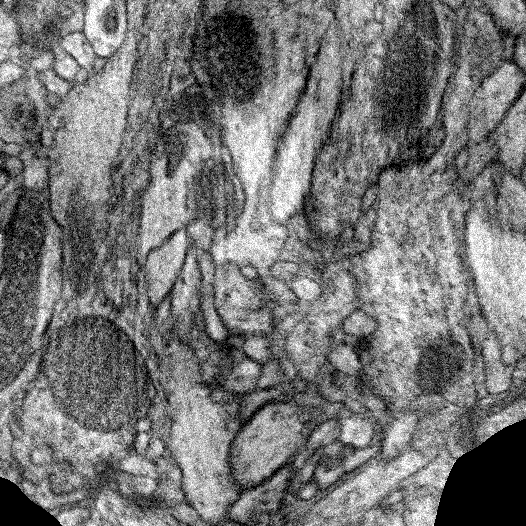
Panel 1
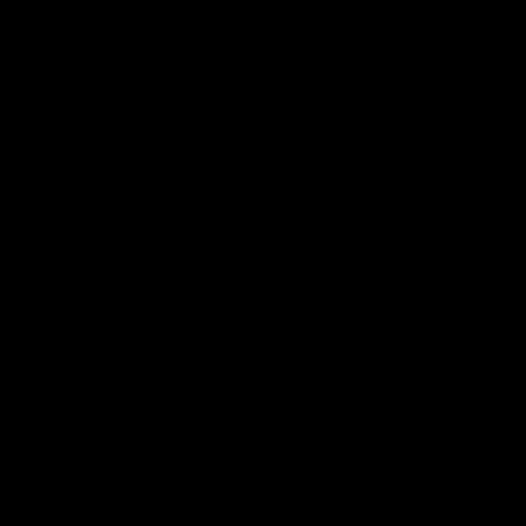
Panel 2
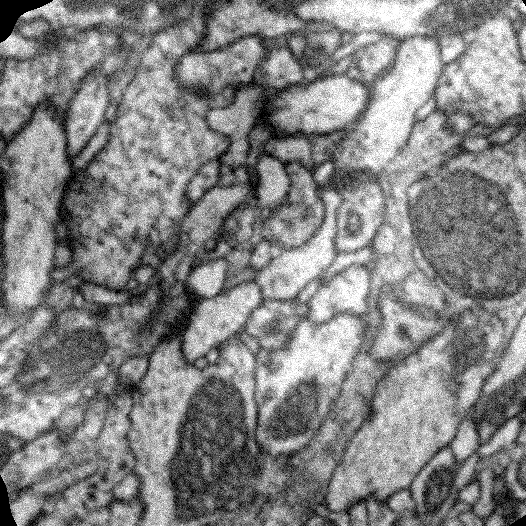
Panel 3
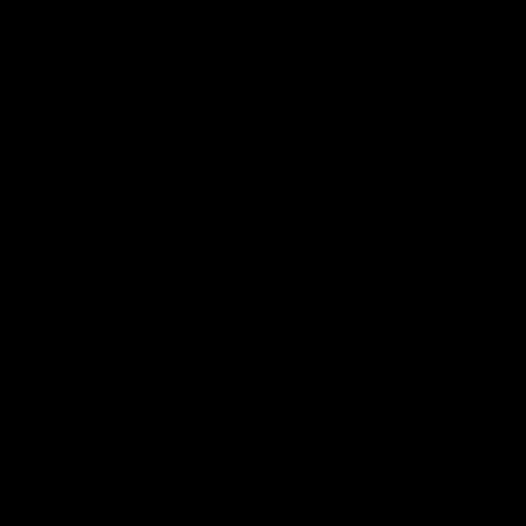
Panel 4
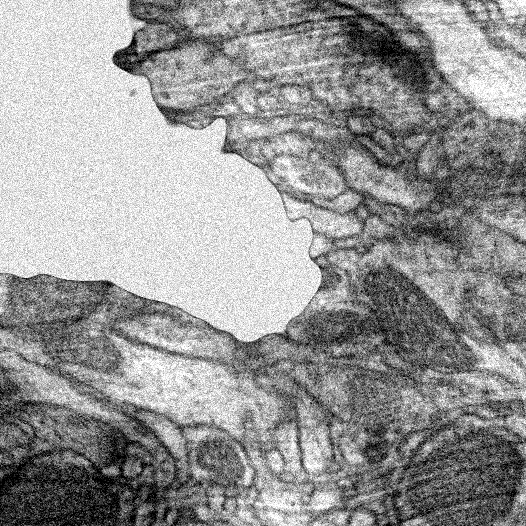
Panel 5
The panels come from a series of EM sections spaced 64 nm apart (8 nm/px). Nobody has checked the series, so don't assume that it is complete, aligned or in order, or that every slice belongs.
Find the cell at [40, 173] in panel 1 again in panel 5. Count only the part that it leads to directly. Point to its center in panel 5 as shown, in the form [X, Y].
[167, 434]

